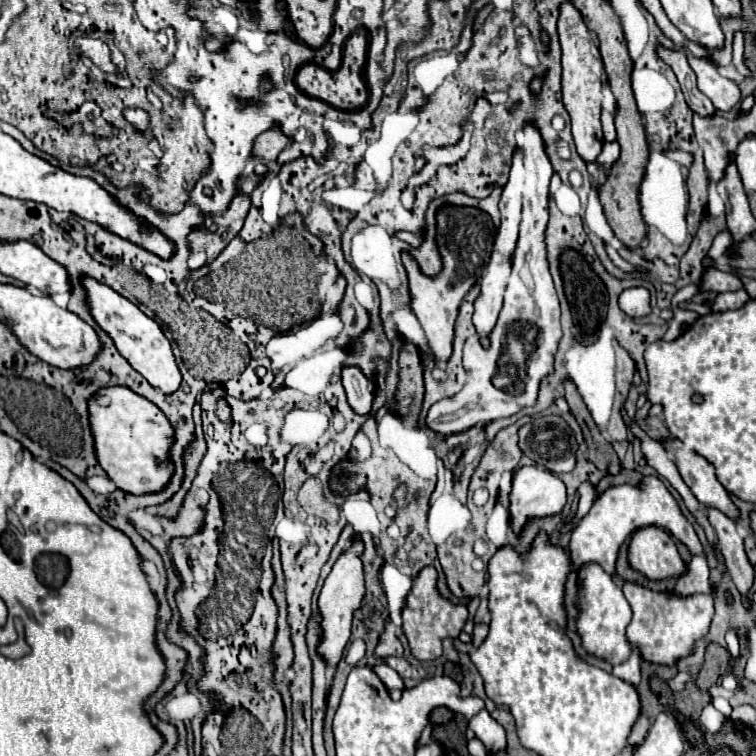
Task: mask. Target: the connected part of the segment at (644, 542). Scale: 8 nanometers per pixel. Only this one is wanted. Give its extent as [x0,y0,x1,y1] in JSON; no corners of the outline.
[629,526,689,580]

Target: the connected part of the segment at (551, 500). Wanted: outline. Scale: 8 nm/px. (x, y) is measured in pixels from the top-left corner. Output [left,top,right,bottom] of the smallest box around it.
[507,466,567,534]

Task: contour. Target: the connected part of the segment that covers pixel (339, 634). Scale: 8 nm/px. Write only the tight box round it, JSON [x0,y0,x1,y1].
[317,542,365,670]

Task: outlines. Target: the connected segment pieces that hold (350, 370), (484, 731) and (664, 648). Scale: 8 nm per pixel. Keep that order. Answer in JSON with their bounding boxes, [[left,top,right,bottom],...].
[[343,366,373,414],[473,710,505,754],[622,581,713,666]]

